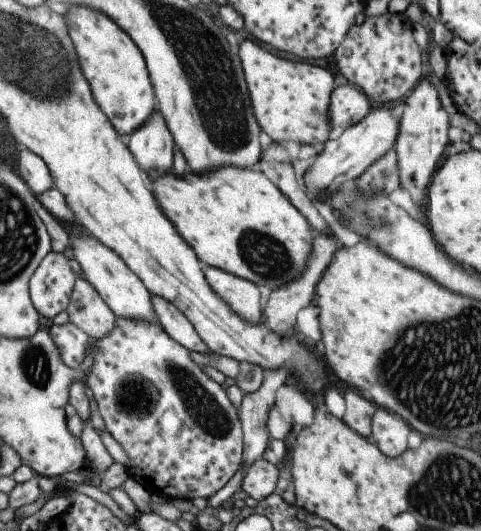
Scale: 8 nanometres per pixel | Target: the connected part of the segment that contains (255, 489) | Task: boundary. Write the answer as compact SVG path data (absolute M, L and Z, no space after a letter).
M259 458L247 468L242 480L241 490L256 502L265 500L276 491L275 482L279 476L279 466Z

